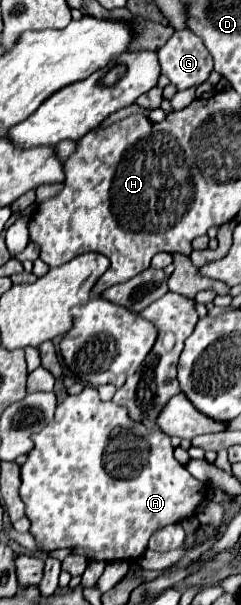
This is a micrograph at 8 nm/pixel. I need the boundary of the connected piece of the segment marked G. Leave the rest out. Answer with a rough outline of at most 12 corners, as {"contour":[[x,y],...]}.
{"contour":[[189,29],[159,51],[177,91],[201,85],[211,53]]}

